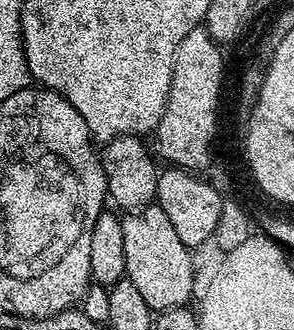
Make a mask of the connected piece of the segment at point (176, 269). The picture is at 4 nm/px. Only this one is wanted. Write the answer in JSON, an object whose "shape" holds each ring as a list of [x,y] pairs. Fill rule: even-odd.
{"shape":[[[157,203],[147,208],[130,210],[122,216],[124,226],[124,262],[126,263],[125,279],[140,290],[144,302],[155,312],[169,308],[181,308],[189,305],[190,295],[194,292],[194,260],[191,249],[180,242],[168,214],[159,208]]]}

